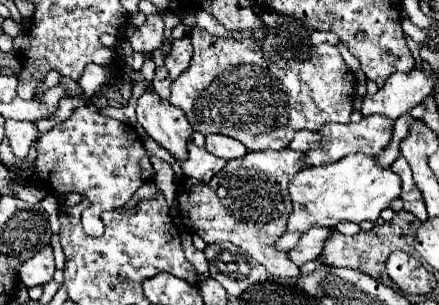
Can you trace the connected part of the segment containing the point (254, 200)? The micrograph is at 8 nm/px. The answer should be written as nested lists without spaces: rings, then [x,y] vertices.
[[[262,150],[248,152],[242,158],[230,160],[210,182],[194,182],[186,178],[178,184],[178,212],[182,222],[198,234],[206,244],[232,242],[244,248],[276,278],[296,278],[300,268],[290,260],[288,252],[276,248],[276,240],[286,232],[286,222],[292,212],[288,184],[302,170],[302,152]]]

